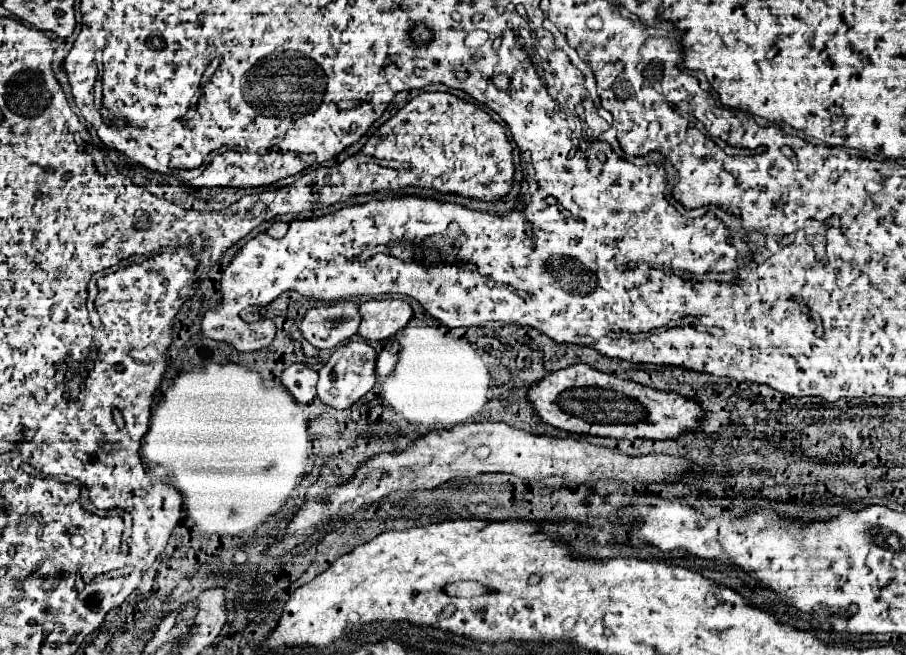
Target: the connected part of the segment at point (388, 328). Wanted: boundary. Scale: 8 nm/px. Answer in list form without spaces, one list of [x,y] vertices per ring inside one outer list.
[[[369,299],[359,305],[359,335],[365,341],[385,341],[407,325],[413,311],[403,299]]]

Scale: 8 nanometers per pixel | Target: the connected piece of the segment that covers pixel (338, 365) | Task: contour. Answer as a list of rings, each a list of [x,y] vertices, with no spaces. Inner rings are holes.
[[[353,339],[347,341],[347,345],[341,345],[339,349],[333,351],[331,359],[319,371],[317,397],[329,407],[347,409],[375,385],[375,359],[377,359],[375,349],[365,341],[353,341]]]

